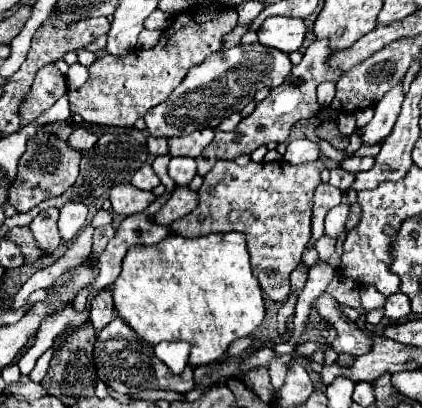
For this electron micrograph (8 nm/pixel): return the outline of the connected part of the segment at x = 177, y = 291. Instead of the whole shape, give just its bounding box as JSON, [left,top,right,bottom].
[112,233,264,367]

